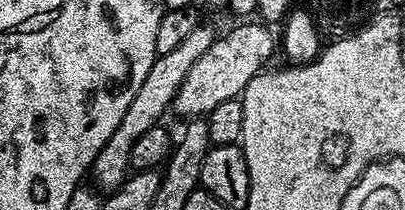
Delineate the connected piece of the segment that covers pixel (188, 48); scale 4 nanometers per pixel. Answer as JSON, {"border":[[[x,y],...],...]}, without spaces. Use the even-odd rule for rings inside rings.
{"border":[[[219,20],[213,21],[212,24],[201,22],[174,50],[169,50],[169,54],[156,56],[153,66],[149,66],[149,74],[145,74],[145,82],[141,82],[133,102],[129,102],[129,110],[125,110],[121,126],[113,130],[113,138],[109,138],[109,142],[105,142],[105,146],[97,154],[93,176],[95,172],[95,180],[101,187],[114,190],[123,185],[129,175],[131,151],[137,138],[141,138],[145,130],[156,127],[162,121],[159,119],[172,107],[177,90],[181,82],[185,82],[185,74],[189,74],[193,62],[197,62],[197,58],[201,58],[201,54],[205,54],[205,50],[209,50],[209,46],[213,46],[213,42],[217,42],[224,31],[225,24]]]}

